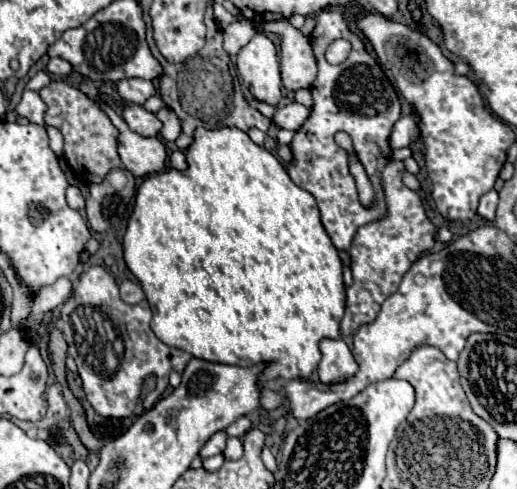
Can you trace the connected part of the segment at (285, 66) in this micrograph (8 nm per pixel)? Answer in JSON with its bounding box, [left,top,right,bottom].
[264,21,316,91]

